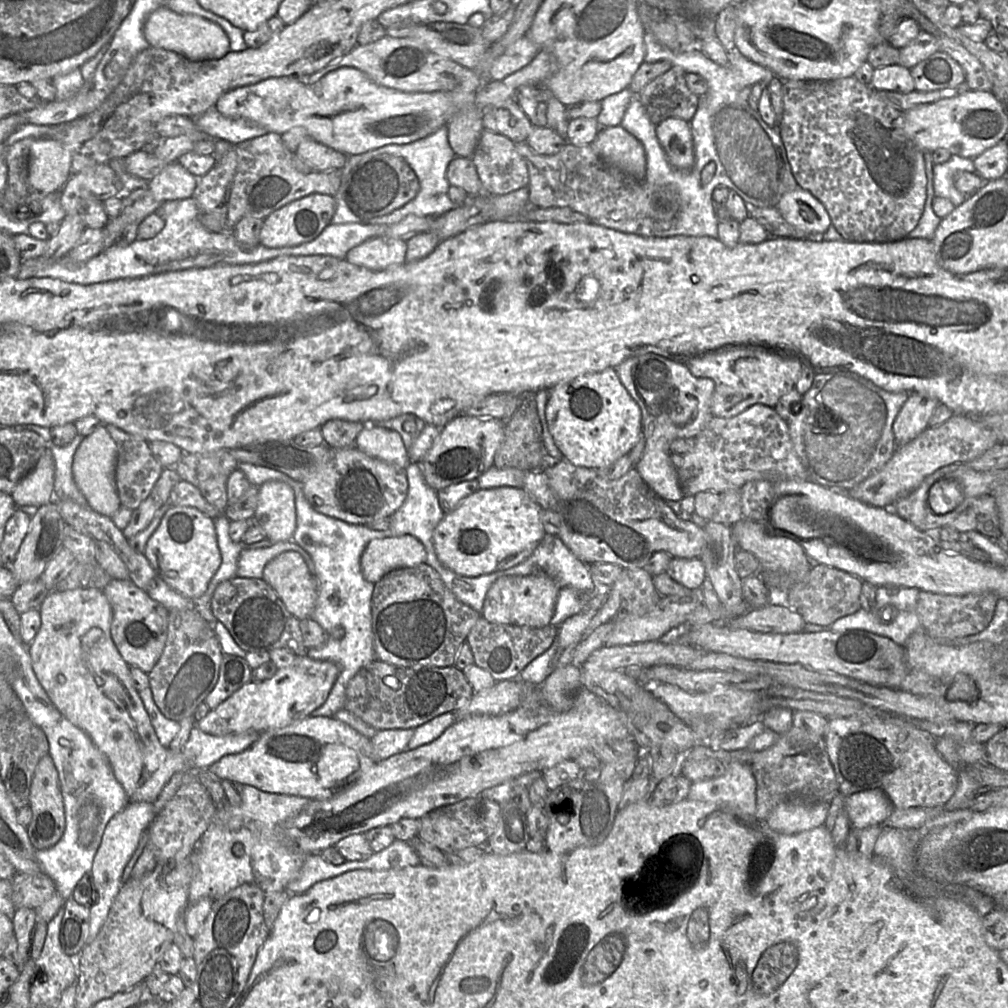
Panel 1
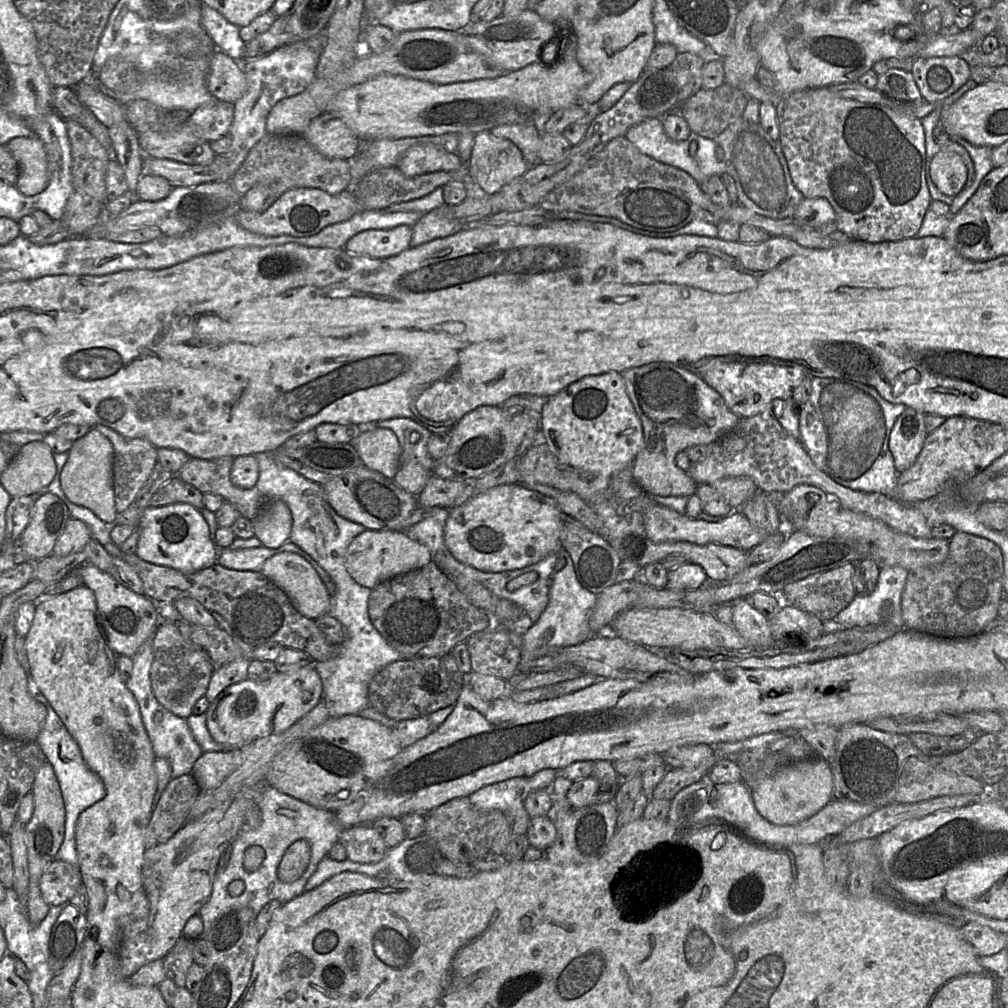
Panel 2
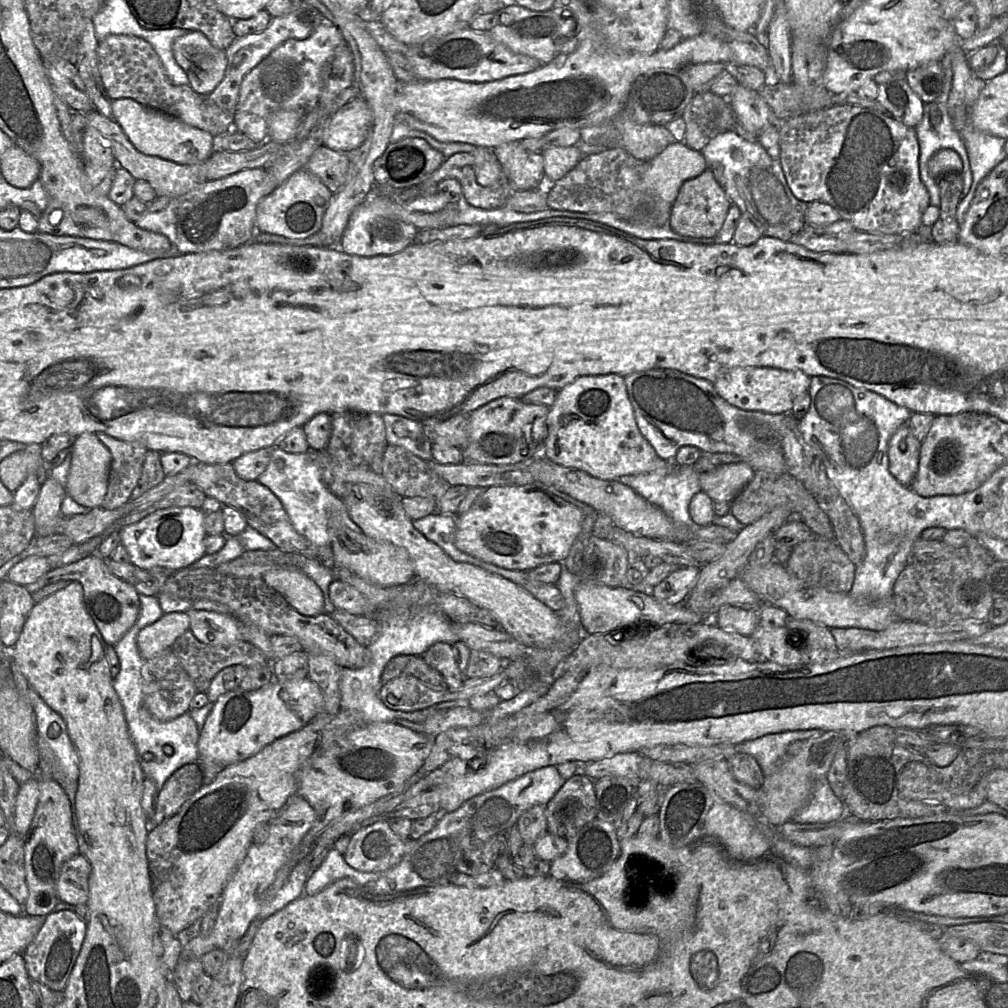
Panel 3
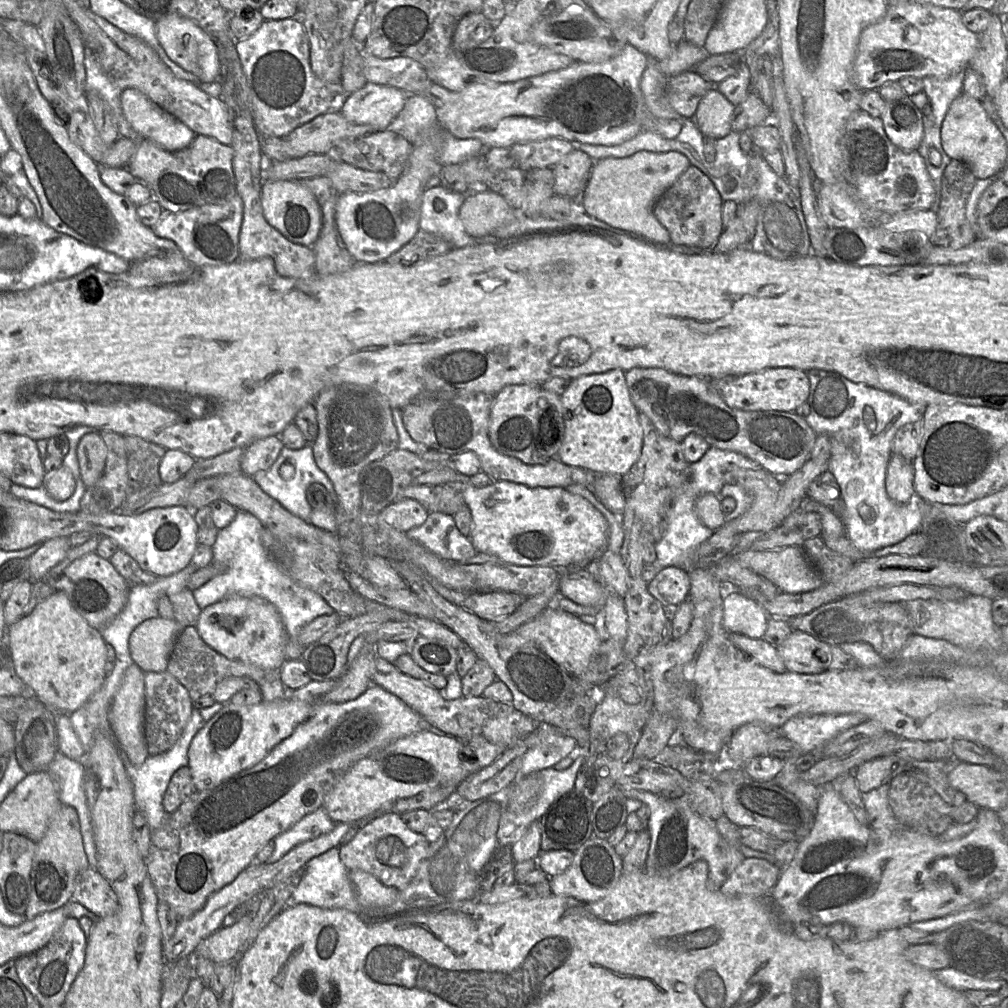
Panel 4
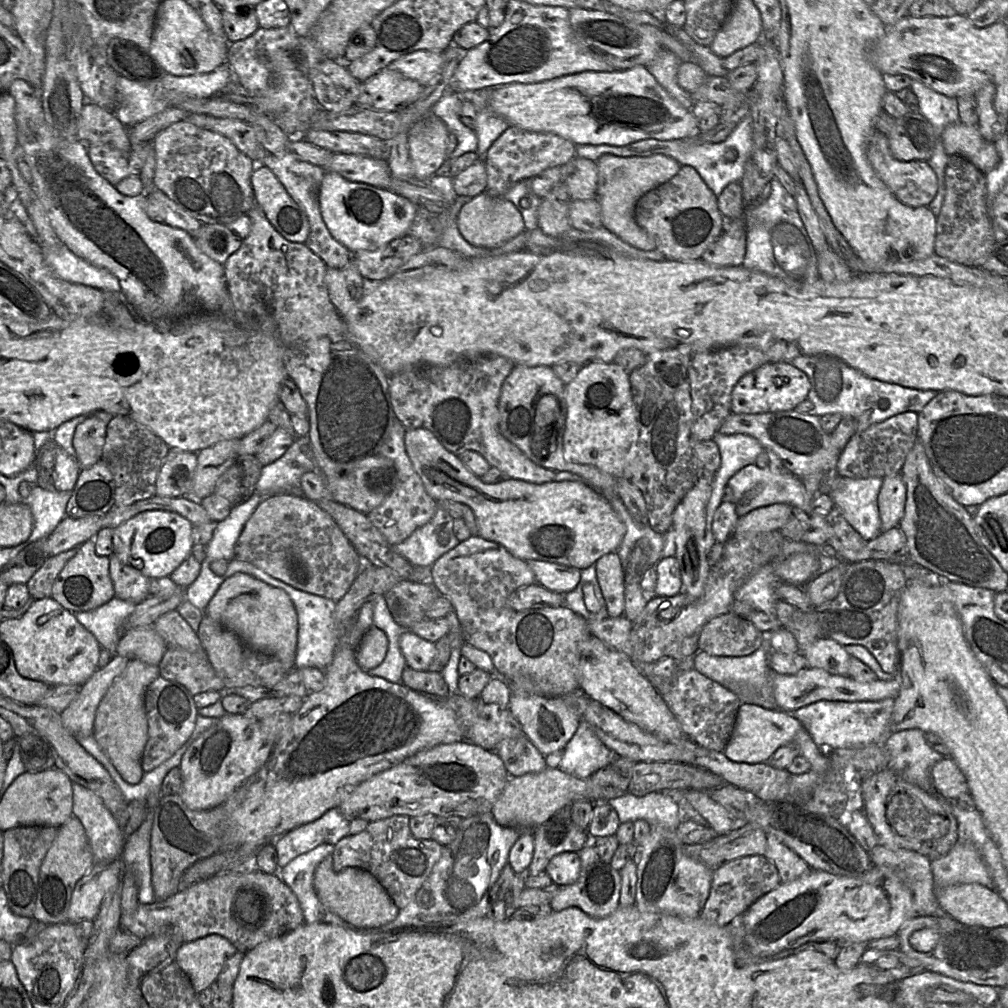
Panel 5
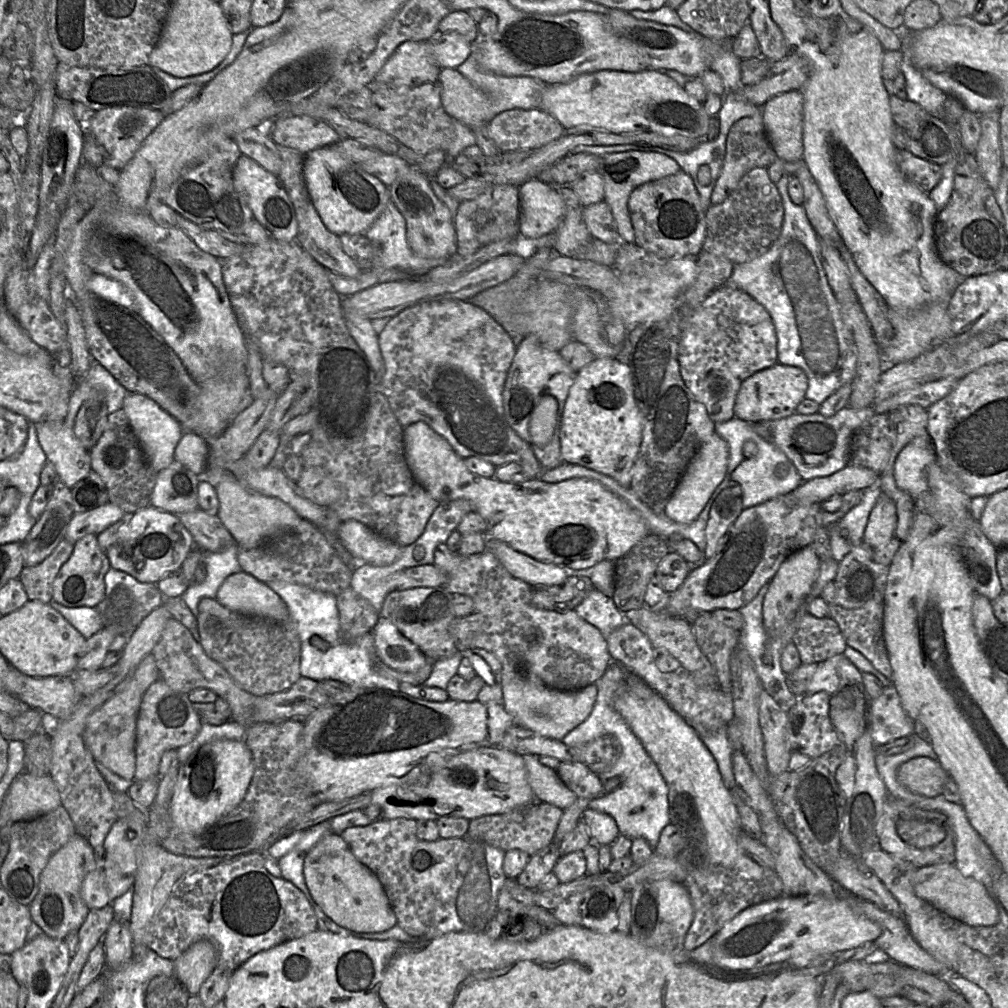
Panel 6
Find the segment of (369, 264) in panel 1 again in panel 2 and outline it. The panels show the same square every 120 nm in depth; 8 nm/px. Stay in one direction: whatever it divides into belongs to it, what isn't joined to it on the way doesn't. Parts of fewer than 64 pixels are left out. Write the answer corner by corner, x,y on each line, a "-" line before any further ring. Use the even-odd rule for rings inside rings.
407,225
383,230
366,230
349,239
344,249
354,255
388,258
410,247
412,233
412,227

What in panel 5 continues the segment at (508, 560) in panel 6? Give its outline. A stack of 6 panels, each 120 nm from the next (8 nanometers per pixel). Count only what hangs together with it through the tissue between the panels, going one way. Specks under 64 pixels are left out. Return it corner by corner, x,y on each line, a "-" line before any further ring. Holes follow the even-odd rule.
541,560
526,562
535,575
536,583
551,591
567,594
580,582
580,569

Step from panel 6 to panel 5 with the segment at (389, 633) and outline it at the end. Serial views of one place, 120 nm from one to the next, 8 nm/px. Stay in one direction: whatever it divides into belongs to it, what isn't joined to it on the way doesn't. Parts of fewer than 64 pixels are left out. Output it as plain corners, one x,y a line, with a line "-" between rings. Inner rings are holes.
406,630
400,636
399,646
408,667
428,671
436,654
435,642
429,642

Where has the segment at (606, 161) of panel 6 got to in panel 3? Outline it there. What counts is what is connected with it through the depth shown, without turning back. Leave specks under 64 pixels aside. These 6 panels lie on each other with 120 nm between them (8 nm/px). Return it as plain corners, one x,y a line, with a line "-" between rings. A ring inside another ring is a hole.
675,141
647,161
646,181
656,197
671,206
682,184
706,170
700,151

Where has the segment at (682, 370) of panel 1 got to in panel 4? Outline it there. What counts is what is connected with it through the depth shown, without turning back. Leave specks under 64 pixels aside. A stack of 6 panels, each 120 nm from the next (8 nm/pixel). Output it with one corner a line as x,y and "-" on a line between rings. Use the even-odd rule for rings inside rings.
636,367
625,371
625,377
633,404
639,413
645,414
650,419
663,436
682,442
688,434
698,434
708,442
710,447
738,452
778,477
786,477
796,472
811,457
817,434
805,419
795,412
733,409
726,405
710,379
679,375
662,368

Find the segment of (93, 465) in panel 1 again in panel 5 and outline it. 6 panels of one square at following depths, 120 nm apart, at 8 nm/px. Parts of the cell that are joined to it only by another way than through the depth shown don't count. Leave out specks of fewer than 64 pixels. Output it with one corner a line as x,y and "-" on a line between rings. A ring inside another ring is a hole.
95,414
88,415
75,430
73,445
81,468
97,463
103,453
107,423

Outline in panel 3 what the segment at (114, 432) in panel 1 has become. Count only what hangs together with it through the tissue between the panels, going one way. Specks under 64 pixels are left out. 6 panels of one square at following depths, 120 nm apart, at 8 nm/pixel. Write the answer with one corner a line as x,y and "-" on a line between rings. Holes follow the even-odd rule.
104,432
95,433
112,454
108,488
101,508
119,508
130,500
149,449
139,441
123,441

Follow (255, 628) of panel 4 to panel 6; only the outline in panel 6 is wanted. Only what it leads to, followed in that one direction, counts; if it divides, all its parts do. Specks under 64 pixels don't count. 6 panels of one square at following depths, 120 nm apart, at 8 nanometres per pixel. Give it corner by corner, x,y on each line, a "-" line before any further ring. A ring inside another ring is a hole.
244,571
229,575
215,599
232,611
253,617
272,621
284,621
290,617
285,601
267,583

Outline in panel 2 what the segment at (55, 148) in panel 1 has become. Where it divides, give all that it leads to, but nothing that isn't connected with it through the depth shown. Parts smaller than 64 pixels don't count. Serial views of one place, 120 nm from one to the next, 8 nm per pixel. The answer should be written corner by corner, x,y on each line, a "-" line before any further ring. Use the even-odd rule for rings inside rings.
32,135
13,138
6,145
19,165
20,172
15,187
28,196
41,193
49,181
44,142

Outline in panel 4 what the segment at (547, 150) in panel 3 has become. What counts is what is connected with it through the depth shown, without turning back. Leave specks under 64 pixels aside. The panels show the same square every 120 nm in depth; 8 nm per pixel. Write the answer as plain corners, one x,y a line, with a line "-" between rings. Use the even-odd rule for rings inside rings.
574,148
570,151
552,167
555,193
572,199
581,198
594,163
582,150

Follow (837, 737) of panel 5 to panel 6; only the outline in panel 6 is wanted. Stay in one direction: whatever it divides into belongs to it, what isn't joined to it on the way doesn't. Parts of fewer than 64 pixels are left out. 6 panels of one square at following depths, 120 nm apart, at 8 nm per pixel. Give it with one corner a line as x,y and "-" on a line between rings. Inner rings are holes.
894,686
883,687
881,695
869,700
868,732
874,749
914,733
915,721
905,712

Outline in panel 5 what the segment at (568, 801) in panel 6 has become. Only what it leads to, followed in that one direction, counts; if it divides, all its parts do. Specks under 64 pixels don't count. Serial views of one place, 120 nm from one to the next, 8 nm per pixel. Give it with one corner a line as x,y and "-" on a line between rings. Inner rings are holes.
525,735
502,740
494,752
501,758
511,777
538,773
547,767
544,756

